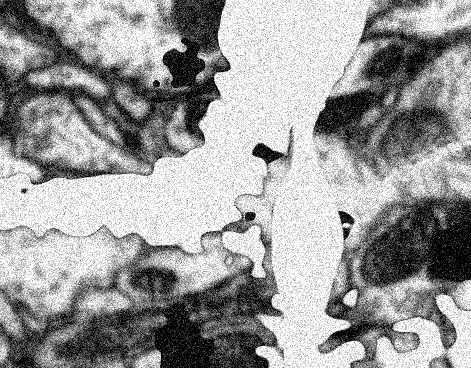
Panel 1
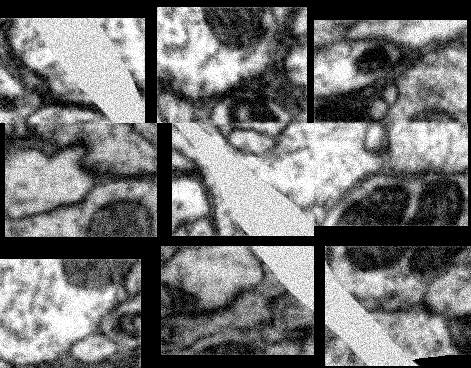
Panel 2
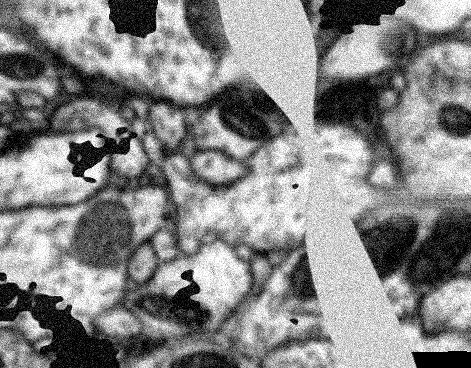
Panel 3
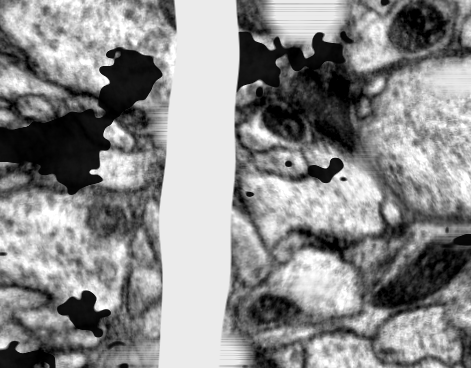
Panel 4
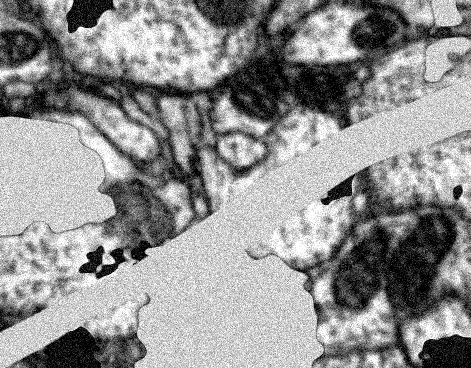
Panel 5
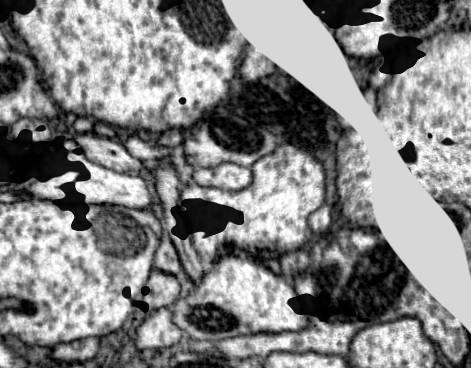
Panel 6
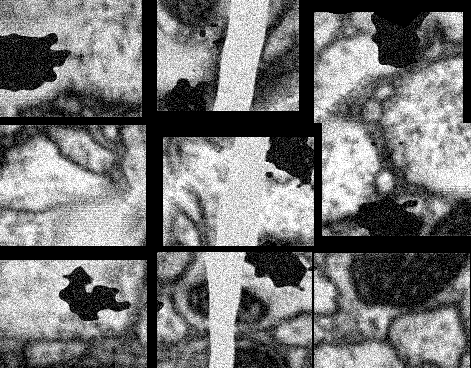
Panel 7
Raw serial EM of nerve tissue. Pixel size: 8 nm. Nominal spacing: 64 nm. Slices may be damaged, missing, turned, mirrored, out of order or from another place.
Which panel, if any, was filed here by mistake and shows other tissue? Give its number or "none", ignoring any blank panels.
none

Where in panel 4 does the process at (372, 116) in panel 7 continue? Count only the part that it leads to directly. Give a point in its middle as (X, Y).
(363, 105)

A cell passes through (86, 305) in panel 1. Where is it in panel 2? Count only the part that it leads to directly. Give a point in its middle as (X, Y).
(94, 349)

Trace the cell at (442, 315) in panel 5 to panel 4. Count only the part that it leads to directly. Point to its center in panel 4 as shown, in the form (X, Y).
(405, 338)

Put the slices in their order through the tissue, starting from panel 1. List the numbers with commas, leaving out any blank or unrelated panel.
1, 2, 3, 5, 7, 6, 4

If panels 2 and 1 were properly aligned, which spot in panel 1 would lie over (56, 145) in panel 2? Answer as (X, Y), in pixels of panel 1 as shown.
(31, 133)

